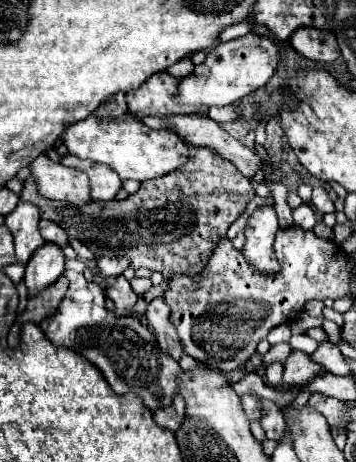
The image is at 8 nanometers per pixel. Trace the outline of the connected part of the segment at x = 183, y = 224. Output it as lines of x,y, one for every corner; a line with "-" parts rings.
201,147
189,149
183,169
143,181
139,191
125,201
113,199
107,203
69,205
41,197
33,183
33,177
23,183
19,199
37,205
41,219
61,225
69,237
87,245
95,257
129,257
133,269
147,267
161,271
163,277
201,273
217,241
255,197
251,181
243,177
235,165
229,165
229,161
211,149

